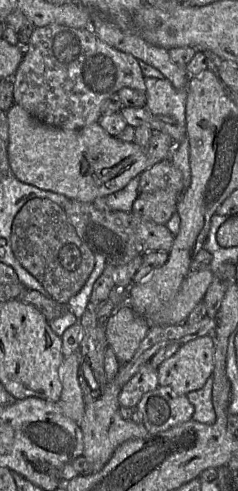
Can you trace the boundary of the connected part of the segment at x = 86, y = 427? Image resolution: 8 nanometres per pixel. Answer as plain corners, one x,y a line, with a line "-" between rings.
113,379
106,383
103,393
94,402
85,406
85,413
79,427
83,438
83,456
92,464
93,470
100,470
110,460
115,450
124,442
149,435
146,428
135,418
123,420
119,413
118,397
122,387

